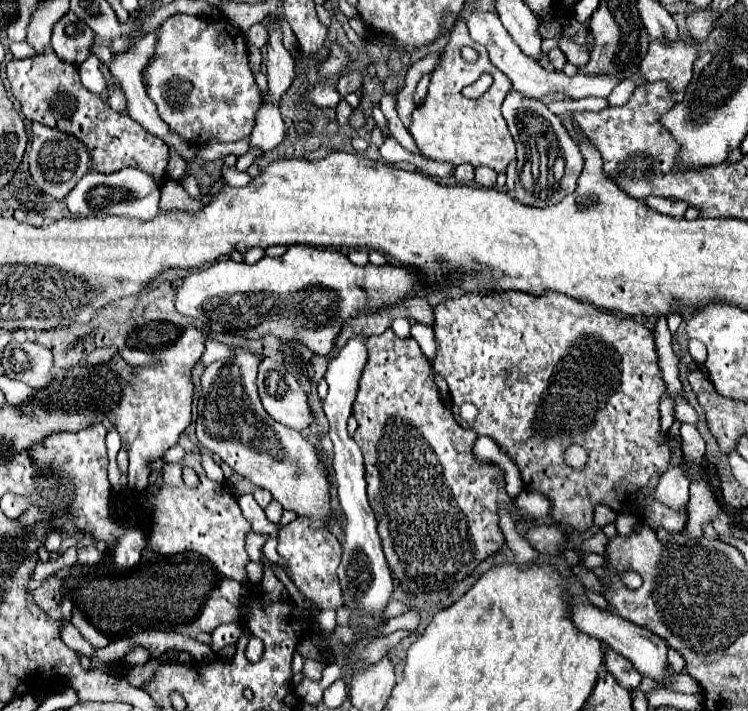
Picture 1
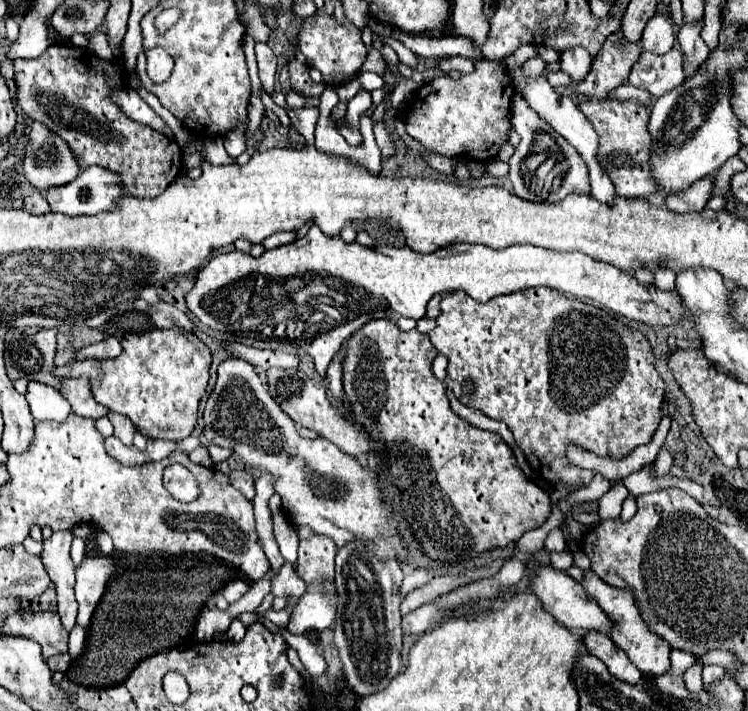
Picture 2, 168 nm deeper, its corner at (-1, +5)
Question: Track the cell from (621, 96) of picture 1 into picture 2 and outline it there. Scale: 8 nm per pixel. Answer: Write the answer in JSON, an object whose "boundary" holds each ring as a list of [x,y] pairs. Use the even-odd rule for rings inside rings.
{"boundary":[[[672,48],[668,54],[662,56],[642,52],[628,78],[628,84],[648,90],[654,98],[668,94],[682,82],[682,52],[678,48]]]}

